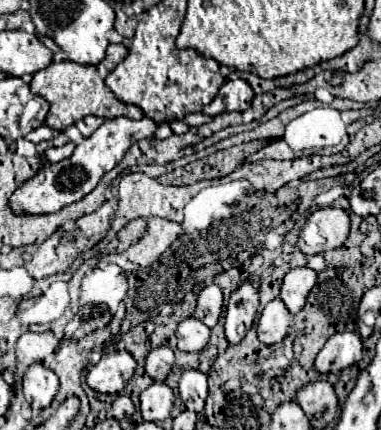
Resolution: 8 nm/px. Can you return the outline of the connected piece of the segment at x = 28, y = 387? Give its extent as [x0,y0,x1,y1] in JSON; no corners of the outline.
[23,364,59,410]

